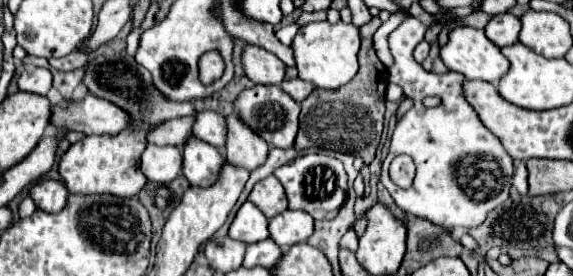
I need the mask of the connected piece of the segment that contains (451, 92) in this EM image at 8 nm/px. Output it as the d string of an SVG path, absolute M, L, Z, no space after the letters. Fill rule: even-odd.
M409 16L395 32L389 36L389 48L395 64L389 68L389 82L403 88L405 96L415 100L413 110L409 110L395 126L391 148L381 168L381 182L393 196L395 204L423 220L441 224L443 228L477 228L485 222L485 216L509 198L511 178L513 178L513 158L505 152L503 144L497 142L485 124L481 124L477 112L465 100L463 82L465 78L457 72L433 74L423 70L413 58L413 48L424 40L425 26ZM427 96L439 96L441 104L427 108L421 100ZM407 154L417 166L417 178L413 186L403 190L389 176L389 164L395 156Z

